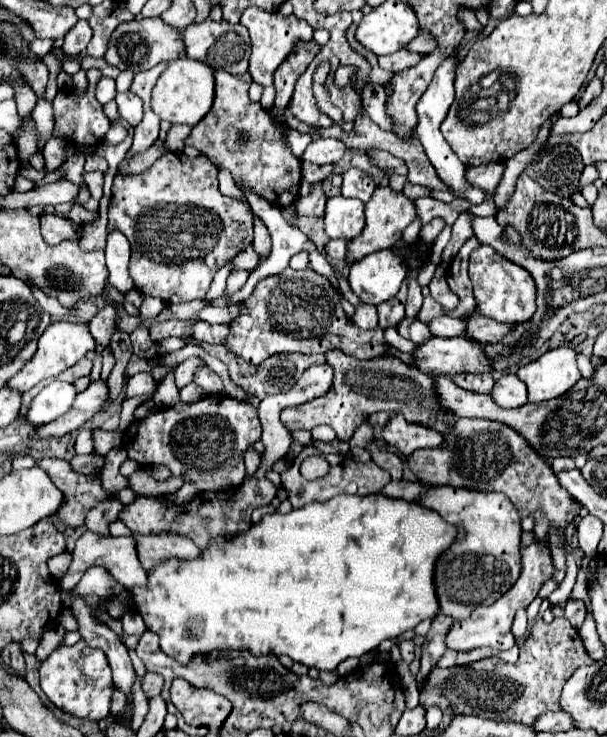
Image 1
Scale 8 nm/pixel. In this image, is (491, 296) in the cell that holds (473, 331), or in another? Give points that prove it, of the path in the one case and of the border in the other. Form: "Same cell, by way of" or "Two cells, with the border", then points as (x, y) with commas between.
Two cells, with the border (477, 310), (481, 315), (484, 315), (485, 317), (490, 317), (491, 319), (500, 322), (518, 324)

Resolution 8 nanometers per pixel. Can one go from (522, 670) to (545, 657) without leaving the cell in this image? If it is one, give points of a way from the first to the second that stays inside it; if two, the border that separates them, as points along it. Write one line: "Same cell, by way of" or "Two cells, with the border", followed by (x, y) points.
Same cell, by way of (533, 666)

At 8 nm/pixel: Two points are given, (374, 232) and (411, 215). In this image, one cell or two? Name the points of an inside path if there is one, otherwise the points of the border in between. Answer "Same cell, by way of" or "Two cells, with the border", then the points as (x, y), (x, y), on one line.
Same cell, by way of (378, 232)

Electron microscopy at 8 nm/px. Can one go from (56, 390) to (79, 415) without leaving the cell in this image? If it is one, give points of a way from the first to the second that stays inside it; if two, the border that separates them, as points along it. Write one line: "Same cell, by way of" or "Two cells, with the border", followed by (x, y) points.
Two cells, with the border (40, 426), (53, 422), (55, 419), (60, 419), (65, 413), (68, 413), (74, 405), (78, 392)

